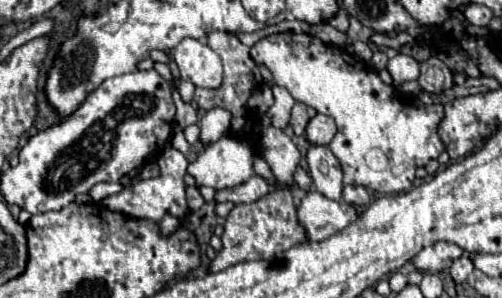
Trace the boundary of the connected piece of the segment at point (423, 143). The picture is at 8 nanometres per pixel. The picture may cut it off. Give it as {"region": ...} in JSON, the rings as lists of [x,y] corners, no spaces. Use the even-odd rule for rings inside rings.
{"region":[[[273,33],[259,39],[251,47],[251,57],[257,65],[265,65],[279,87],[285,87],[295,101],[313,107],[317,113],[325,113],[335,119],[337,135],[329,143],[331,153],[337,157],[343,169],[343,183],[363,185],[379,193],[401,193],[413,185],[415,169],[427,165],[427,161],[437,159],[445,145],[437,135],[437,127],[443,121],[443,105],[423,105],[415,96],[403,96],[395,87],[385,85],[377,71],[367,63],[355,61],[353,57],[343,57],[343,49],[335,45],[325,45],[321,39],[309,33]]]}

